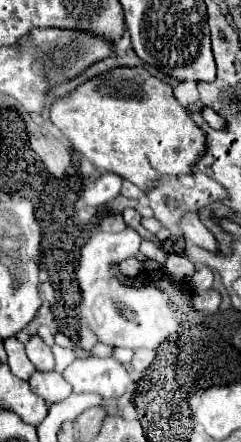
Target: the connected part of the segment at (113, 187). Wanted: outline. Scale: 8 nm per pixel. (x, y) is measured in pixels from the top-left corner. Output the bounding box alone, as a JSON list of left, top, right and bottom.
[82,173,122,207]

